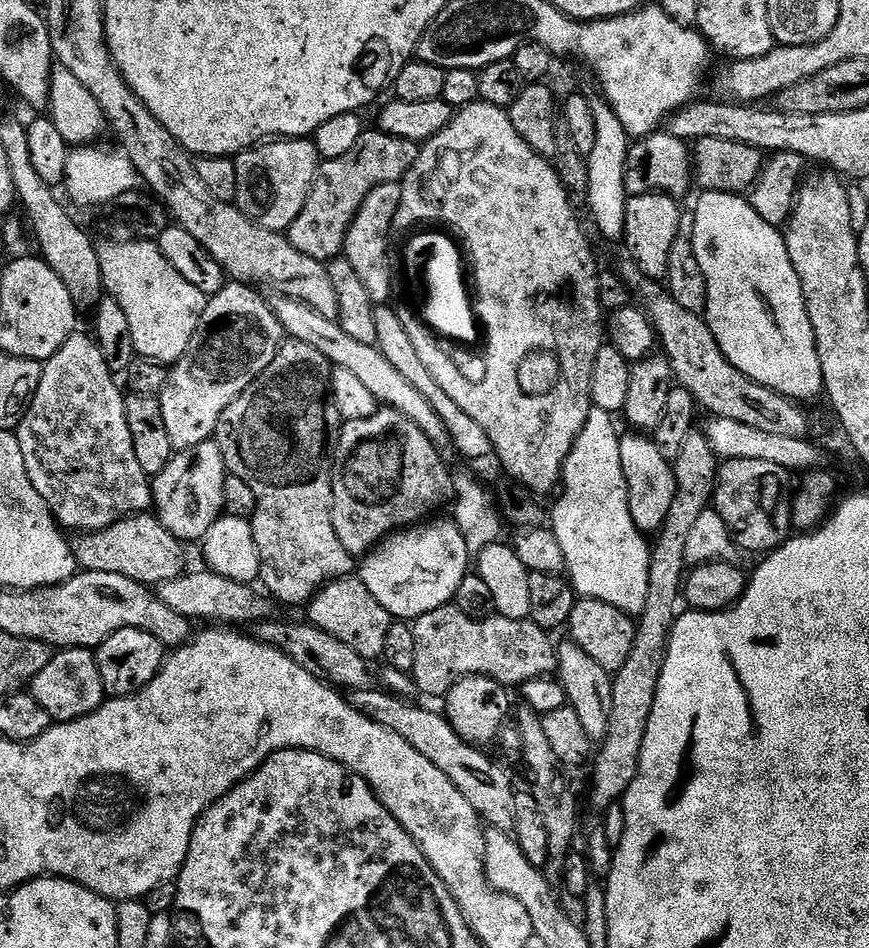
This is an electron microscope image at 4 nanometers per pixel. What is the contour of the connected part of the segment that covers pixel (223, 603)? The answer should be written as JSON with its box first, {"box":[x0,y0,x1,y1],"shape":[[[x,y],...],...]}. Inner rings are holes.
{"box":[159,570,273,626],"shape":[[[186,570],[178,578],[170,578],[159,584],[160,600],[166,602],[166,606],[170,606],[170,610],[182,614],[189,622],[212,620],[208,622],[223,622],[228,626],[244,626],[240,624],[246,623],[247,620],[259,622],[267,620],[273,615],[273,601],[263,595],[260,597],[255,592],[257,589],[253,585],[234,582],[230,578],[211,570],[203,571]]]}

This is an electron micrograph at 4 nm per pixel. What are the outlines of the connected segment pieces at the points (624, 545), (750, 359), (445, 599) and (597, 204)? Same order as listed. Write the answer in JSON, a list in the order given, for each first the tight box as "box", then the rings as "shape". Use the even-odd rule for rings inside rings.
[{"box":[550,407,652,618],"shape":[[[593,407],[588,411],[586,422],[564,462],[564,493],[552,512],[550,527],[558,538],[558,546],[562,546],[562,554],[566,558],[566,576],[575,595],[586,600],[601,600],[636,618],[646,606],[646,586],[652,550],[649,537],[640,532],[631,517],[627,484],[619,460],[621,437],[616,434],[615,426],[608,420],[611,420],[610,413],[606,410]]]},{"box":[690,192,824,402],"shape":[[[704,192],[701,200],[696,204],[696,217],[692,220],[692,233],[690,239],[694,246],[694,254],[698,258],[698,266],[702,266],[702,274],[706,278],[706,290],[708,291],[708,307],[706,319],[722,354],[742,374],[746,374],[754,382],[774,390],[778,394],[788,396],[797,402],[812,400],[823,393],[824,383],[822,382],[822,362],[818,362],[818,350],[814,342],[814,326],[810,326],[810,318],[806,314],[806,302],[802,298],[802,286],[798,282],[798,274],[794,274],[794,266],[790,262],[790,254],[786,250],[786,242],[781,229],[775,224],[762,222],[758,214],[752,208],[751,203],[743,195],[731,192]]]},{"box":[359,518,470,622],"shape":[[[440,518],[393,532],[363,557],[361,568],[359,565],[359,580],[378,602],[382,602],[382,606],[386,606],[393,618],[412,622],[422,614],[430,614],[430,610],[453,603],[458,586],[462,586],[465,576],[469,575],[470,553],[466,538],[462,538],[451,519],[436,519]]]},{"box":[586,95,630,241],"shape":[[[593,95],[588,101],[594,114],[594,150],[586,158],[588,164],[588,212],[596,228],[608,240],[619,241],[624,234],[626,206],[629,194],[626,190],[626,158],[630,137],[618,114],[609,106],[603,95]]]}]

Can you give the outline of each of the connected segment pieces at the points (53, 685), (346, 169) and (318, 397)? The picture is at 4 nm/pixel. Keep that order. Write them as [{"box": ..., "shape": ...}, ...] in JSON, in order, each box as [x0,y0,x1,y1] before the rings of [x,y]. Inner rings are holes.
[{"box":[30,648,106,724],"shape":[[[66,648],[57,651],[52,661],[32,679],[30,694],[52,716],[53,721],[65,724],[91,712],[97,712],[104,705],[106,693],[102,686],[102,674],[98,670],[96,654],[90,648]]]},{"box":[286,130,419,260],"shape":[[[366,130],[348,153],[323,161],[306,198],[302,214],[294,218],[286,233],[294,250],[302,250],[302,254],[310,254],[310,258],[315,260],[335,260],[343,253],[346,234],[366,194],[383,184],[403,181],[419,153],[418,144],[414,141],[394,137],[379,130]]]},{"box":[214,339,354,606],"shape":[[[285,339],[281,344],[280,349],[274,354],[274,362],[270,362],[270,366],[266,366],[266,370],[262,370],[262,374],[257,380],[250,386],[246,386],[246,390],[242,390],[242,394],[238,394],[238,398],[234,398],[234,402],[230,402],[230,406],[226,406],[226,410],[220,416],[220,421],[216,427],[214,433],[214,439],[216,444],[220,447],[220,453],[224,459],[224,466],[229,476],[237,476],[242,478],[242,482],[246,482],[246,486],[250,486],[251,493],[254,494],[256,499],[256,513],[250,518],[252,521],[252,529],[254,530],[254,542],[258,542],[258,558],[260,559],[260,578],[259,583],[265,584],[268,587],[267,595],[271,597],[273,601],[279,602],[281,600],[284,604],[301,604],[301,606],[307,605],[311,601],[312,597],[324,587],[330,580],[340,580],[344,576],[351,576],[354,572],[354,564],[352,568],[352,560],[354,560],[353,553],[346,550],[346,546],[342,546],[342,542],[338,542],[338,534],[334,530],[334,522],[332,521],[332,482],[329,469],[326,467],[326,452],[323,452],[324,448],[324,402],[327,401],[330,396],[330,377],[332,375],[333,366],[326,357],[322,355],[319,350],[314,350],[314,346],[306,346],[306,342],[298,342],[297,340]]]}]

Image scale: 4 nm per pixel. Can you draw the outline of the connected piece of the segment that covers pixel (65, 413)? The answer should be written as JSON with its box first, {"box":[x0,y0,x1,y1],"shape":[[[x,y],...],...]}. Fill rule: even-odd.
{"box":[15,330,153,534],"shape":[[[77,330],[43,365],[42,382],[38,382],[38,390],[24,409],[15,433],[22,446],[22,458],[26,458],[26,474],[34,482],[34,490],[50,506],[56,523],[65,530],[73,528],[73,533],[87,534],[116,524],[126,516],[147,513],[153,507],[150,477],[143,472],[134,454],[124,409],[126,396],[112,381],[114,374],[106,366],[106,358],[102,358],[95,339]]]}

